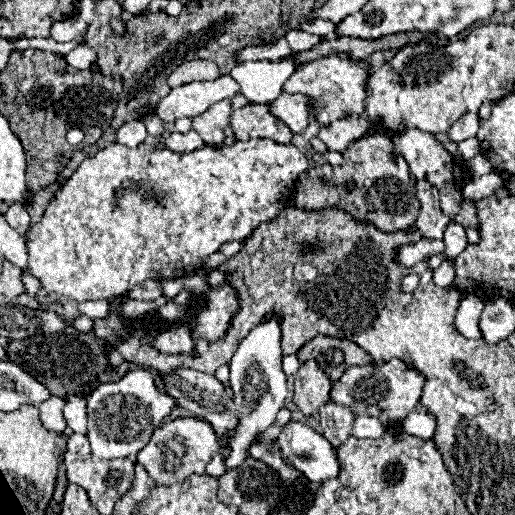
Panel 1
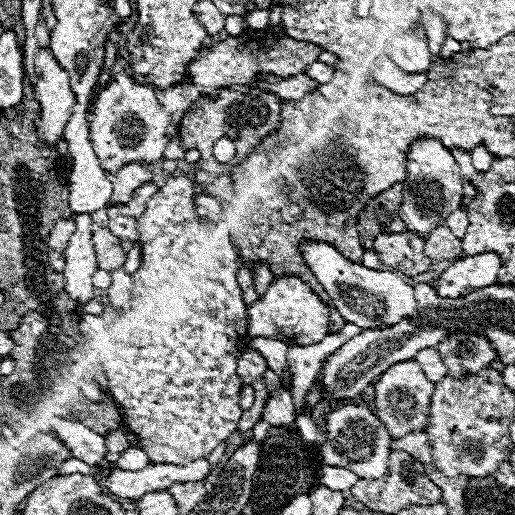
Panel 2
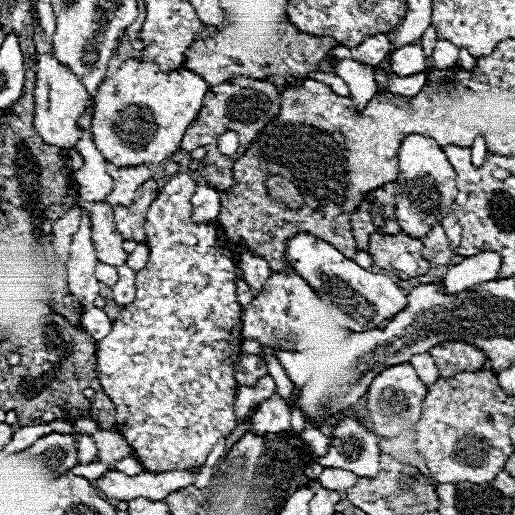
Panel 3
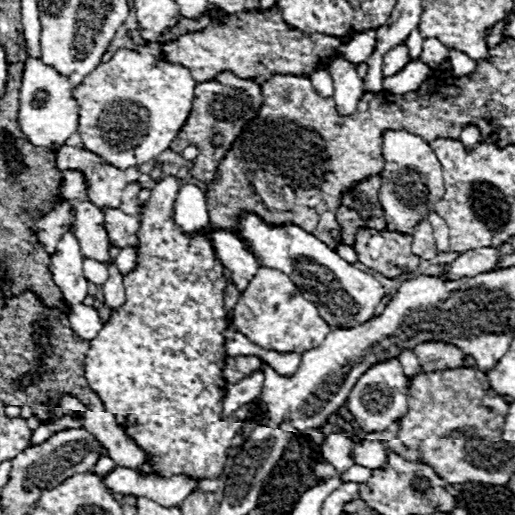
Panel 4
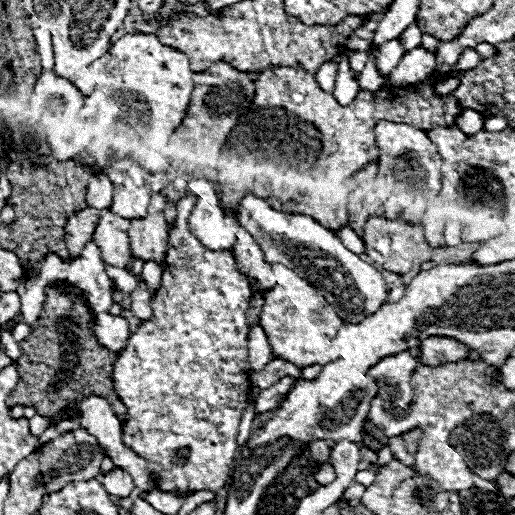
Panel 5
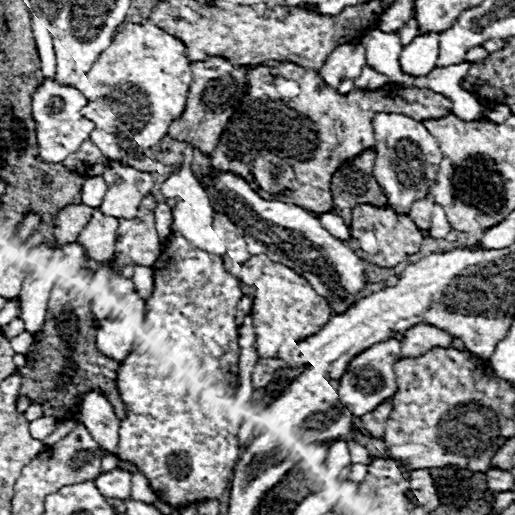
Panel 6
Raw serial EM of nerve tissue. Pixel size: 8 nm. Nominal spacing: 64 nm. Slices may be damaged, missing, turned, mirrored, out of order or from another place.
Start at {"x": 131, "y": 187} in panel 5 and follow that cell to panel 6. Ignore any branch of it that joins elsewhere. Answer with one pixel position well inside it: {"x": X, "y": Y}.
{"x": 125, "y": 187}

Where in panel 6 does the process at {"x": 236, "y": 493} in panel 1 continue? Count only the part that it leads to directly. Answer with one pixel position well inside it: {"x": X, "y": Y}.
{"x": 419, "y": 340}

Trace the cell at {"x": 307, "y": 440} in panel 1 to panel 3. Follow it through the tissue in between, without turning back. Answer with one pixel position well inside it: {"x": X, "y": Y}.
{"x": 483, "y": 267}

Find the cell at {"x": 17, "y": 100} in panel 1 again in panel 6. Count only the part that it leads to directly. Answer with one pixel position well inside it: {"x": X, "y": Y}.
{"x": 63, "y": 363}

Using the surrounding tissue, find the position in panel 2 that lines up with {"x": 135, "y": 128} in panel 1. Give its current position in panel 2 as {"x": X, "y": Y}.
{"x": 87, "y": 325}

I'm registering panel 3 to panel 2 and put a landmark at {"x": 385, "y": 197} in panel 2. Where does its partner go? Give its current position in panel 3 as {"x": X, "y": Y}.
{"x": 381, "y": 202}

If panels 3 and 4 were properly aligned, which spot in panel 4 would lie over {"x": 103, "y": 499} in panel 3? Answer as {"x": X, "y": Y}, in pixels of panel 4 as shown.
{"x": 115, "y": 500}

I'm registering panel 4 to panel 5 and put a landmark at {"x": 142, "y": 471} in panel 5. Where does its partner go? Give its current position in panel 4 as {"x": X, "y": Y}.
{"x": 141, "y": 464}

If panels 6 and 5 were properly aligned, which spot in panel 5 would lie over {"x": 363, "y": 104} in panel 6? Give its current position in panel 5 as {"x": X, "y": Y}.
{"x": 363, "y": 110}

